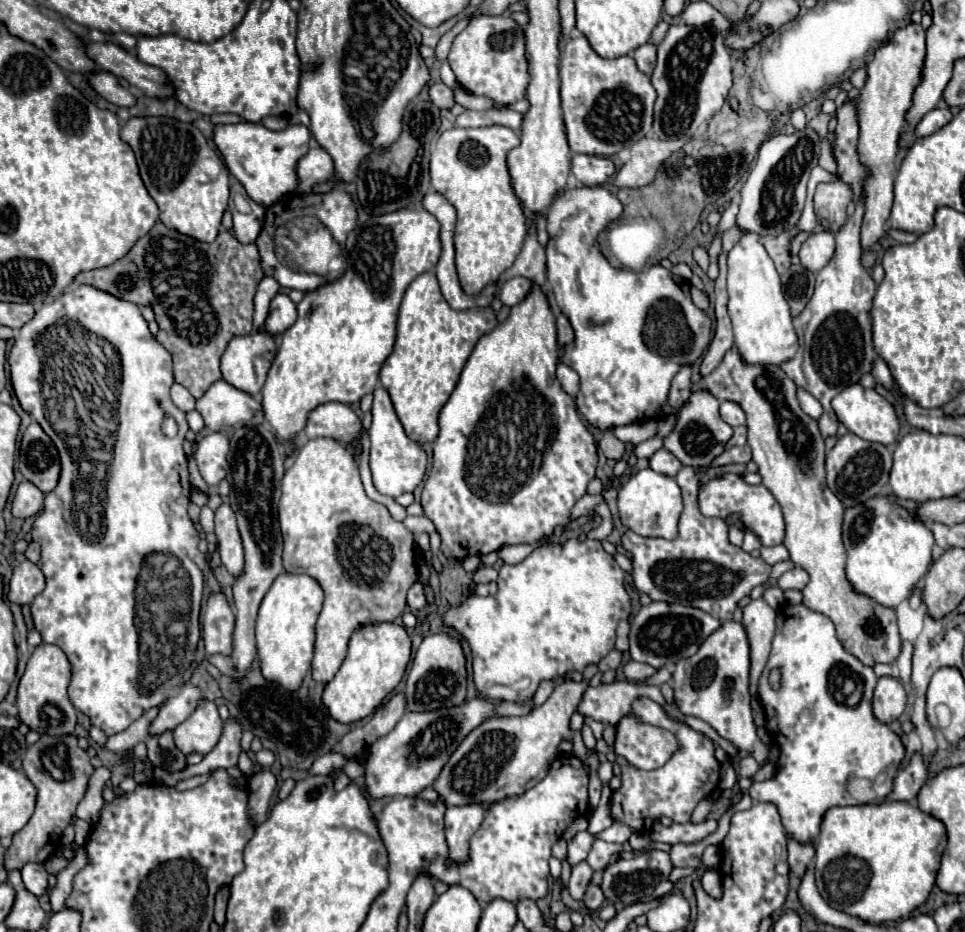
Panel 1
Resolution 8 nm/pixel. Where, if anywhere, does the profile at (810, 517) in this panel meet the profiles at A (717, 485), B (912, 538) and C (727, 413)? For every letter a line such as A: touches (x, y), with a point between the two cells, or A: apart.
A: touches (779, 508)
B: touches (845, 571)
C: touches (739, 406)

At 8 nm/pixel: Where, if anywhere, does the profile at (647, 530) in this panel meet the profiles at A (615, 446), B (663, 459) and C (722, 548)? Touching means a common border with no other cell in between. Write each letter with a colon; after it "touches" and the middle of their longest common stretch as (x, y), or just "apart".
A: apart
B: touches (660, 472)
C: touches (678, 520)

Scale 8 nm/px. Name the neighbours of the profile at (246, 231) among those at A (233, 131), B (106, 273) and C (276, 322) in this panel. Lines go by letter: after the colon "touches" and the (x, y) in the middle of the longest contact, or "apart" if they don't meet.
A: touches (240, 183)
B: touches (239, 240)
C: apart

